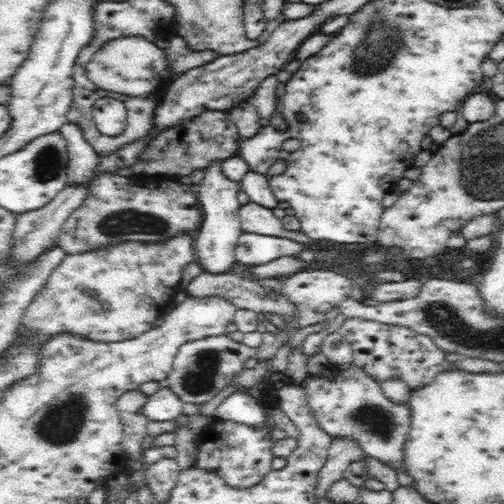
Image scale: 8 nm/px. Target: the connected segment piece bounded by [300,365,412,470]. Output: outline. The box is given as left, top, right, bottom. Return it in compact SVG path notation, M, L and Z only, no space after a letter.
M352 365L338 369L333 377L309 375L300 386L305 390L307 406L318 427L334 438L349 438L368 457L376 458L395 470L404 464L404 442L408 438L412 412L408 403L396 404L382 391L381 383L364 369Z

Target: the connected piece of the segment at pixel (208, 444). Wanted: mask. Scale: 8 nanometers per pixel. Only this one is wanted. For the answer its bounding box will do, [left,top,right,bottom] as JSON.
[193,418,276,487]

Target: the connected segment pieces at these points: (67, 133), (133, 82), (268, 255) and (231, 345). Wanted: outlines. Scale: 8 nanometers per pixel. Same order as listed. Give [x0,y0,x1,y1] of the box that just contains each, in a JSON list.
[[59,123,99,185],[85,35,172,98],[235,232,307,266],[168,335,257,405]]

